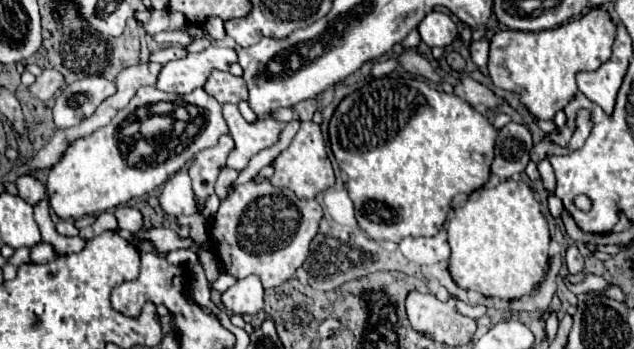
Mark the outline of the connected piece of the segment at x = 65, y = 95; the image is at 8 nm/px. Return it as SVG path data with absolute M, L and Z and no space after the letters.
M83 77L61 89L53 107L53 121L59 129L79 125L85 117L93 115L97 107L117 91L115 81L105 77Z

